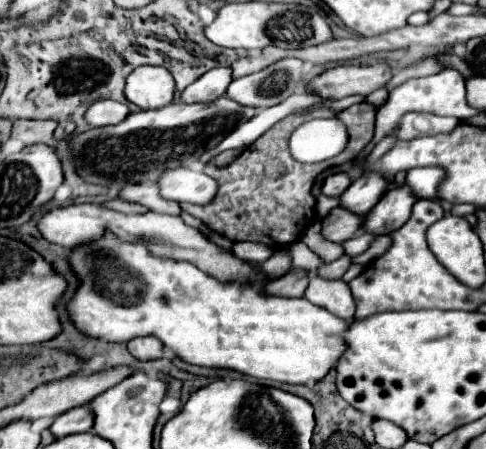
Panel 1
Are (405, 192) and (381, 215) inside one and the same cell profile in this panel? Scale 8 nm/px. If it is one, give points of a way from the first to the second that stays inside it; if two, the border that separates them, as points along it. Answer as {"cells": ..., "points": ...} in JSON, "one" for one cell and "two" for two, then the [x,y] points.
{"cells":"one","points":[[392,198]]}

